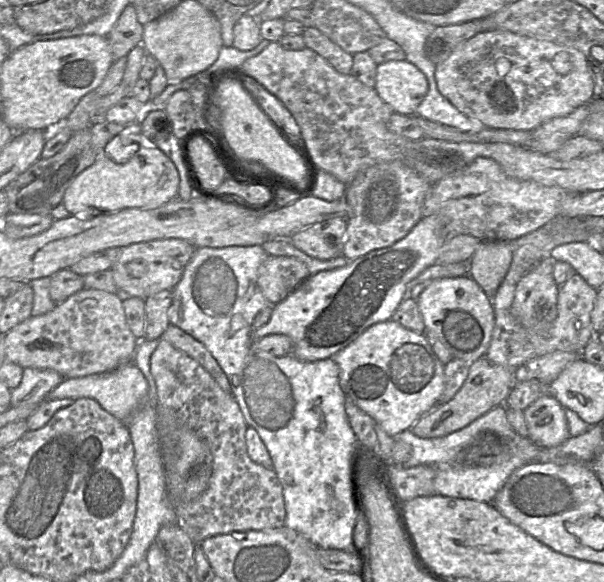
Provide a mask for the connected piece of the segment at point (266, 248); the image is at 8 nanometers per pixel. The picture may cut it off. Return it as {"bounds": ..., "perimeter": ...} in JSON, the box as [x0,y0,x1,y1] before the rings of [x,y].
{"bounds":[168,239,364,553],"perimeter":[[[271,239],[270,241],[263,243],[261,246],[228,246],[221,248],[197,247],[195,248],[190,261],[186,265],[181,279],[172,291],[172,303],[169,308],[168,317],[169,324],[179,327],[184,332],[188,333],[193,338],[201,342],[217,361],[223,372],[226,374],[231,386],[231,394],[238,403],[247,426],[253,427],[257,431],[271,456],[273,462],[272,469],[275,471],[282,486],[283,498],[286,508],[284,526],[302,533],[319,549],[339,549],[346,552],[355,553],[355,550],[361,550],[362,548],[359,540],[356,537],[355,527],[357,516],[362,511],[360,510],[355,494],[354,471],[358,461],[362,457],[364,457],[364,447],[361,443],[359,443],[345,413],[346,395],[339,384],[338,365],[333,359],[306,362],[298,360],[291,354],[282,357],[273,357],[261,356],[253,351],[253,320],[262,309],[267,306],[274,306],[267,301],[257,284],[258,269],[260,265],[268,258],[268,256],[287,256],[296,258],[307,266],[310,275],[317,274],[321,271],[344,267],[349,262],[344,256],[339,256],[329,260],[319,260],[313,258],[303,251],[297,249],[289,239]]]}

